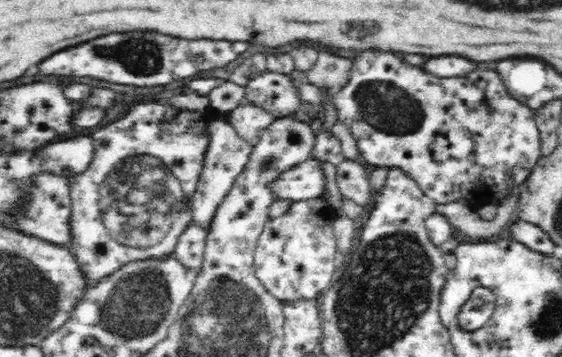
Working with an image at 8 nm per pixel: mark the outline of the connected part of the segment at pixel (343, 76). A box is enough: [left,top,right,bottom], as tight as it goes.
[306,53,352,91]

